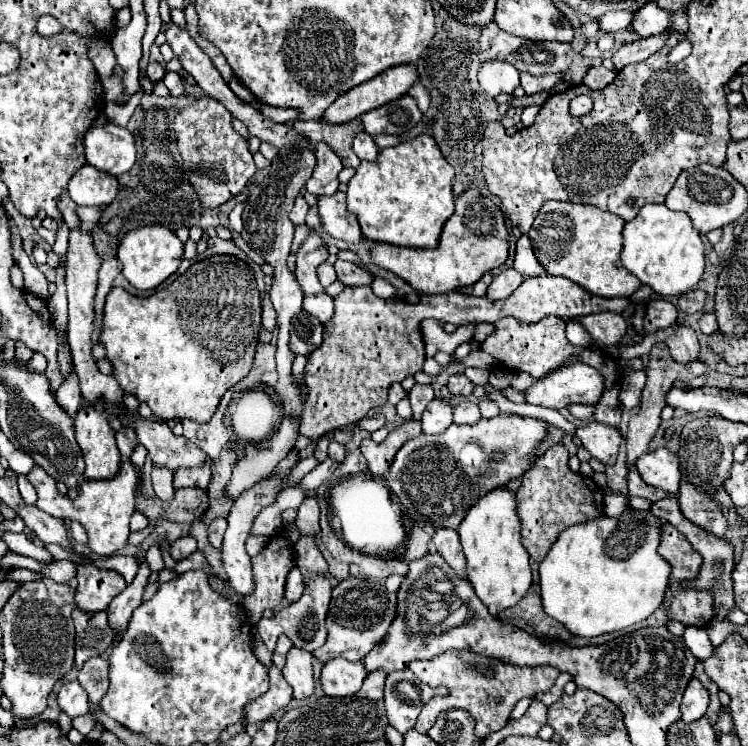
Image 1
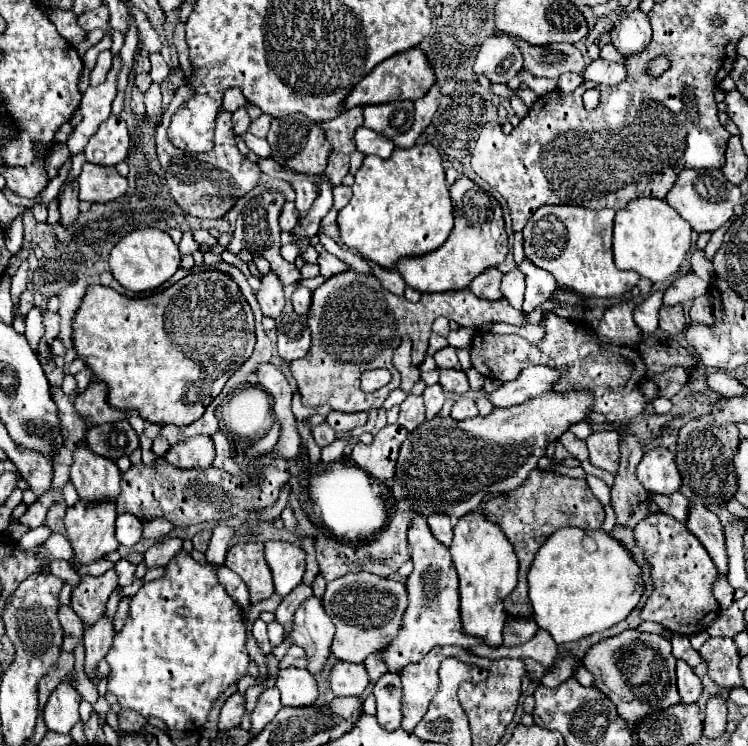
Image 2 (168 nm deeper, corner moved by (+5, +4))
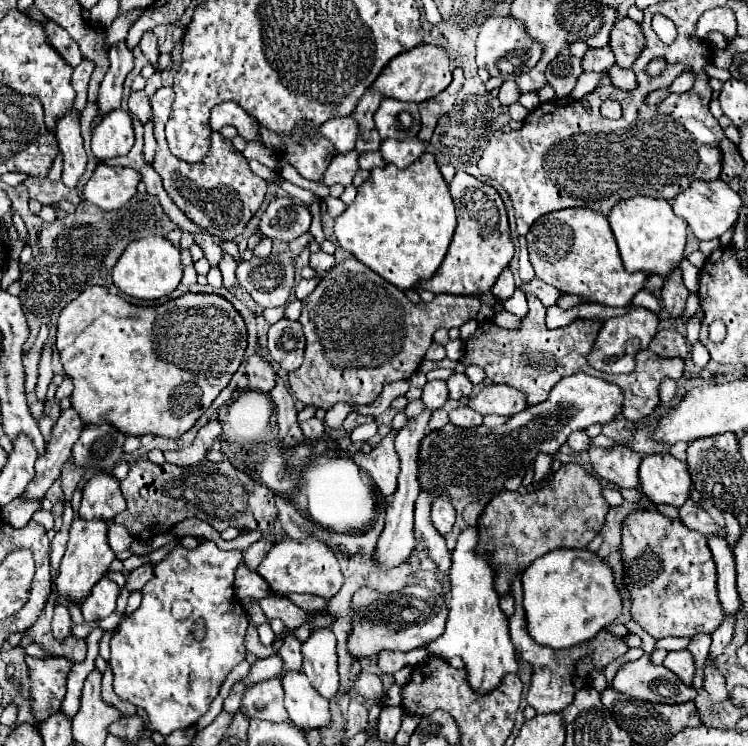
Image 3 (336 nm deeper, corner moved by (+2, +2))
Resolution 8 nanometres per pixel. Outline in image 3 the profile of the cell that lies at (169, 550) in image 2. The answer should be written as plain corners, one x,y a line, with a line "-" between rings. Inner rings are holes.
143,564
143,566
135,568
135,570
129,574
129,578
127,578
127,582
125,582
125,588
127,588
129,592
141,590
141,588
147,584
147,580
151,580
151,574
153,574
153,564

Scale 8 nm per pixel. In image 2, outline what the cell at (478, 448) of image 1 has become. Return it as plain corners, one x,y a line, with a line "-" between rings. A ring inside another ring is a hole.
550,392
548,396
512,408
494,408
488,416
462,422
450,416
436,416
404,440
390,490
396,500
408,504
410,512
424,518
430,514
462,518
480,508
490,492
502,494
518,488
528,472
538,466
540,456
546,454
548,442
558,440
570,424
582,422
590,414
590,406
592,398
584,392

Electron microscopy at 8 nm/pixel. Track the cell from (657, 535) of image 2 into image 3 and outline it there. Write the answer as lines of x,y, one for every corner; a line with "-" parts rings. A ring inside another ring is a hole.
633,510
623,520
623,540
621,540
621,558
623,558
623,580
631,594
631,618
655,640
661,638
693,638
699,632
711,634
723,622
723,612
719,610
717,598
717,570
713,554
707,546
707,538
695,530
689,530
679,518
673,520
663,516
657,510

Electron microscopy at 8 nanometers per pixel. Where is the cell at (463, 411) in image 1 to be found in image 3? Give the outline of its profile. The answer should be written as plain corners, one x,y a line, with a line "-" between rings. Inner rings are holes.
459,406
453,412
449,412
449,422
459,428
473,428
483,424
483,416
475,414
473,410
467,410
467,406

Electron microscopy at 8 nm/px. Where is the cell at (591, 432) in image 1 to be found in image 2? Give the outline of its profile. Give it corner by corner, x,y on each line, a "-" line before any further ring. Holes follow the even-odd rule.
616,430
592,432
586,438
586,446
590,450
590,462
592,462
592,466
608,470
610,474
616,474
618,460
620,460
618,444
620,444
620,434

